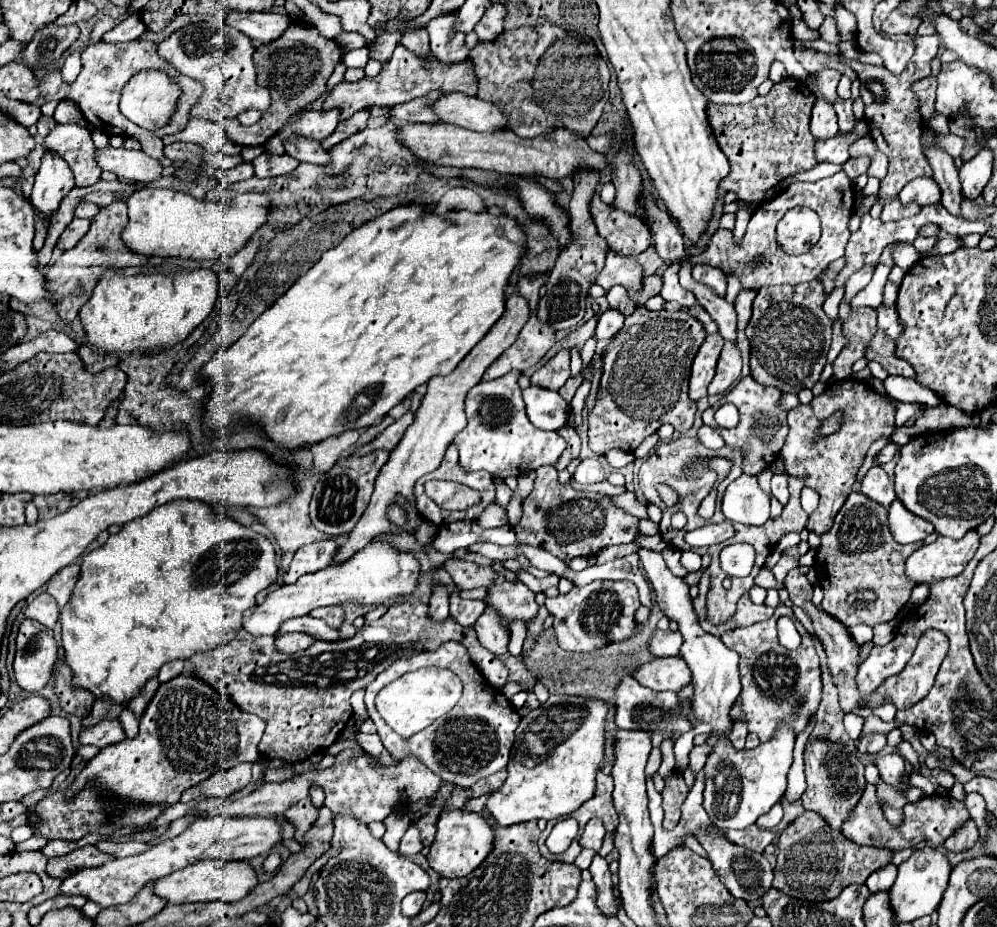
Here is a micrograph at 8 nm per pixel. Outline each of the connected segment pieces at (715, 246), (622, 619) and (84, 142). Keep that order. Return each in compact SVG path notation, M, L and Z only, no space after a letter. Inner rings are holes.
M838 172L834 176L816 180L816 182L794 182L780 190L774 198L762 202L756 212L750 218L750 224L746 228L746 234L742 236L740 242L734 242L732 230L716 230L716 234L710 238L706 250L688 256L688 262L692 264L716 264L722 270L726 270L726 276L732 274L740 280L742 288L752 288L758 290L762 286L774 286L774 284L802 284L810 282L818 276L820 270L824 270L828 264L844 256L850 230L848 222L854 212L854 190L852 190L852 180L844 174ZM806 204L812 208L820 220L822 220L822 236L816 246L812 246L806 254L800 256L790 256L784 252L784 248L776 242L776 224L784 216L786 210Z
M594 580L588 586L574 586L568 594L556 596L556 598L546 598L546 608L554 614L554 634L558 640L558 646L568 650L568 652L592 652L592 650L600 650L604 646L608 646L608 642L622 642L632 638L632 634L636 634L636 610L640 608L640 600L638 600L638 588L628 582L628 580Z
M58 124L44 142L46 150L58 152L74 172L76 186L92 186L100 180L100 166L92 162L92 154L96 154L96 146L92 142L92 134L88 128L78 124Z

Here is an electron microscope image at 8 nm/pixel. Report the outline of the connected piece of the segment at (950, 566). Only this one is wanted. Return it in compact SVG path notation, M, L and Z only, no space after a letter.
M970 530L960 540L938 536L932 544L918 548L906 560L906 576L918 584L930 584L936 578L958 576L978 550L980 534Z

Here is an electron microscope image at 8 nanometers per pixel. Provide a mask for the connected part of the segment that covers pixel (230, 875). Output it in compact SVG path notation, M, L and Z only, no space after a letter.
M200 860L182 870L176 870L172 876L164 876L156 882L154 892L166 898L172 904L184 902L238 902L250 894L258 884L258 874L250 862L224 862L224 860Z

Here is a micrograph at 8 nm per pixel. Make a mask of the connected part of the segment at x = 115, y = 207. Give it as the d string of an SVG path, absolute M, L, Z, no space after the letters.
M114 202L100 208L100 212L91 221L90 230L80 242L72 250L66 250L52 264L52 268L48 268L48 272L46 272L48 282L50 282L50 290L56 294L54 304L56 304L58 312L64 320L74 320L78 316L78 310L82 308L82 304L88 302L88 298L91 297L104 268L108 268L108 266L128 268L128 266L142 264L142 260L156 260L156 256L136 254L136 252L132 252L124 246L120 234L124 232L124 226L128 224L128 212L125 202Z

